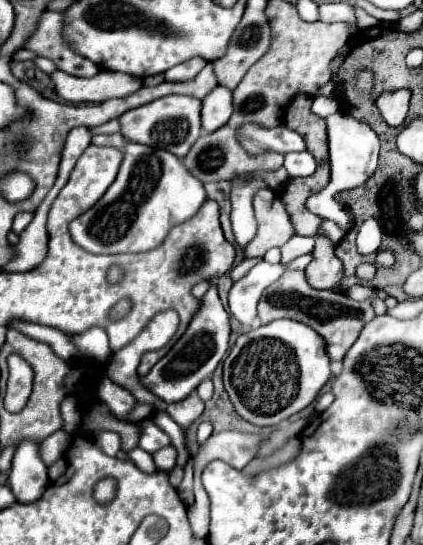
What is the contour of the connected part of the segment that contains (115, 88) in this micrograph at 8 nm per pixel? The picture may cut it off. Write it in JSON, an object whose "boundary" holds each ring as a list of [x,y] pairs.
{"boundary":[[[102,70],[92,78],[80,78],[80,76],[70,76],[66,72],[52,72],[50,74],[56,94],[72,104],[80,102],[104,102],[110,98],[124,98],[134,94],[140,86],[142,80],[130,74],[122,72],[108,72]]]}

